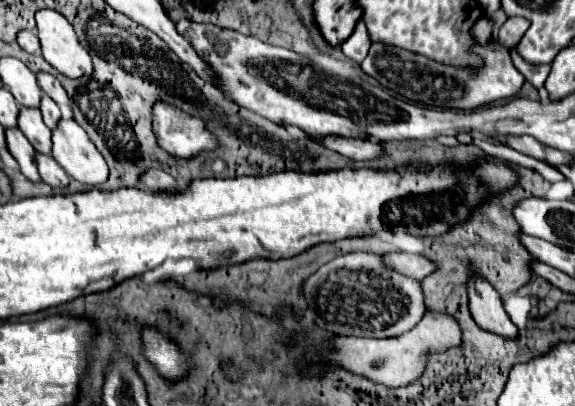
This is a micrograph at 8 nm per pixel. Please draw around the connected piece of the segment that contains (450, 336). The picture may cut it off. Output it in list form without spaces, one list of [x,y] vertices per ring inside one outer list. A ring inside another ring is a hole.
[[[426,312],[426,316],[406,334],[396,338],[384,338],[384,340],[372,340],[372,338],[336,338],[336,352],[330,356],[332,362],[338,362],[340,366],[348,368],[354,374],[366,376],[374,382],[386,384],[390,388],[410,384],[420,376],[424,370],[424,356],[428,352],[442,352],[446,348],[460,344],[460,326],[456,320],[448,314],[432,314]]]

